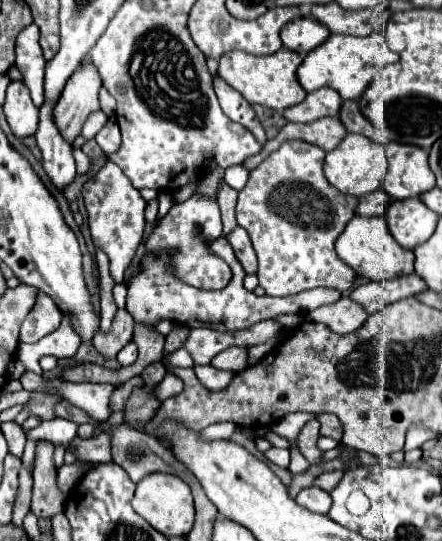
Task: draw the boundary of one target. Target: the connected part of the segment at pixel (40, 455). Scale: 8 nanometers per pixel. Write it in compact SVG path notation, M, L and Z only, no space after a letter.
M39 441L33 471L33 513L39 519L55 517L63 511L65 497L57 487L57 467L53 463L53 443Z

